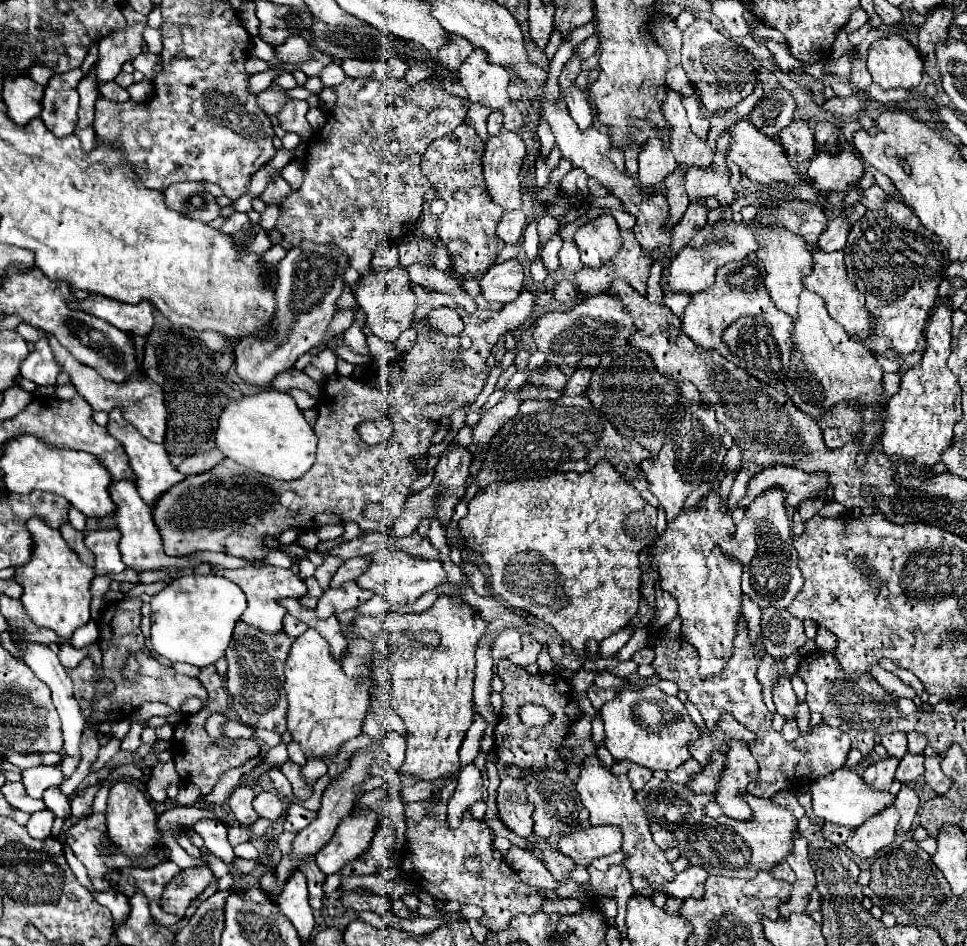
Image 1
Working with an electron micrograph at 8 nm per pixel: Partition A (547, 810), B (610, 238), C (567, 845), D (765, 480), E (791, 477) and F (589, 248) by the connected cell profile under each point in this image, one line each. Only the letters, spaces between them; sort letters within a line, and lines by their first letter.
A
B F
C
D E

